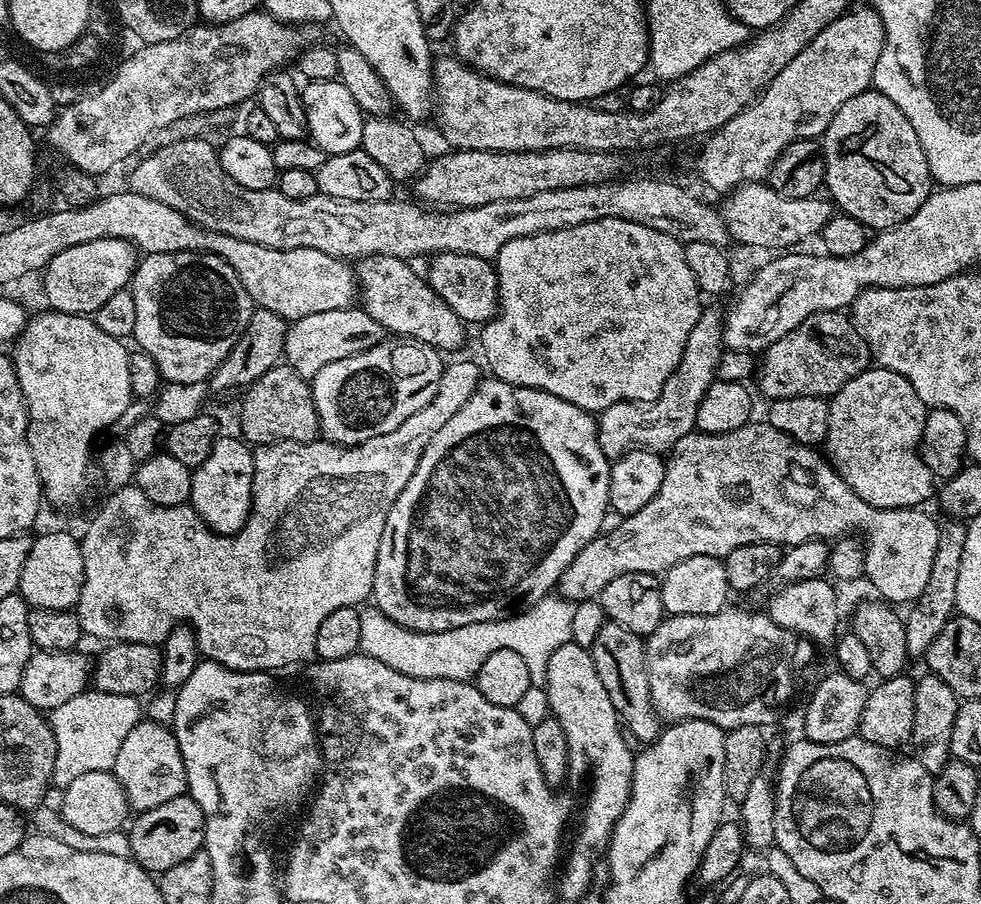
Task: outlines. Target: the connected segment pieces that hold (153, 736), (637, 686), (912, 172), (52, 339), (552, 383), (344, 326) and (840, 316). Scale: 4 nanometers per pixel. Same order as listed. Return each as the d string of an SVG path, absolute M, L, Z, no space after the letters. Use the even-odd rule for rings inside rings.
M147 718L141 719L130 734L126 734L126 739L122 742L122 747L118 750L118 758L114 762L112 771L118 778L122 790L128 799L128 807L133 813L139 814L146 810L154 810L154 806L162 806L170 802L170 798L178 798L185 795L188 790L186 782L186 766L182 762L182 754L178 750L178 742L171 727L167 724L157 724L155 720Z
M608 620L602 630L598 630L598 638L592 643L590 651L594 658L594 670L598 670L598 678L602 678L602 686L606 686L606 694L623 727L630 733L633 741L641 740L641 745L648 746L660 735L662 721L652 707L644 646L645 641L641 636L626 630L626 626L618 626L618 622Z
M869 90L854 94L850 102L842 102L824 132L822 151L827 195L843 215L858 218L869 230L893 228L906 222L933 191L930 166L910 118L881 92Z
M44 310L41 316L33 315L25 326L24 333L14 342L10 352L12 365L16 367L18 386L22 386L28 407L28 441L47 503L49 500L60 508L68 508L83 498L84 491L88 488L92 464L94 468L94 452L92 454L88 449L92 439L100 431L108 430L134 399L128 361L130 352L124 347L125 341L110 338L110 334L98 330L91 315L79 316L51 310Z
M602 218L598 222L586 222L582 226L570 226L566 230L554 230L534 234L526 238L514 238L506 242L494 261L496 276L499 278L499 306L497 313L484 325L482 344L484 346L485 367L495 379L510 382L511 385L526 386L532 389L546 390L555 397L569 400L574 406L584 408L593 414L599 414L612 404L620 401L652 403L682 362L690 330L698 322L702 305L701 293L694 282L694 274L686 263L684 245L670 234L638 226L638 222L626 222L622 218Z
M353 306L342 310L322 310L322 314L306 314L288 325L284 360L301 378L311 381L330 362L342 362L354 354L362 354L386 339L382 325L374 322L363 307Z
M843 311L810 314L806 322L764 349L758 360L760 392L768 402L794 396L831 398L869 364L868 343L853 326L851 315Z

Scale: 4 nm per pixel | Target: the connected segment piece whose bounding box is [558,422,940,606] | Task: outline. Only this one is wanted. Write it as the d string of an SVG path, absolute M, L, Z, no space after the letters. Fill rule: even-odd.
M749 422L738 430L730 430L730 434L706 434L699 430L686 434L686 438L682 438L670 449L669 456L672 457L667 457L664 460L664 477L662 478L662 486L658 486L658 494L654 494L654 498L650 498L650 502L646 502L646 506L642 506L642 510L638 510L632 516L623 517L614 530L601 531L599 536L596 536L586 546L582 546L582 550L578 550L574 562L570 562L570 566L566 566L566 570L562 574L558 585L559 595L563 596L565 600L573 602L594 600L602 594L602 590L606 590L606 586L610 586L610 582L614 582L614 578L618 578L622 574L634 574L635 572L663 574L669 572L674 565L686 558L694 558L695 556L718 556L723 558L730 554L730 550L738 550L738 546L750 546L750 542L770 542L781 546L791 546L801 544L807 540L832 542L837 538L847 537L849 534L859 534L862 537L864 550L864 576L866 580L869 580L881 592L877 593L893 606L901 606L900 604L908 606L915 602L923 594L926 582L929 581L930 570L934 567L934 554L938 551L940 532L938 520L935 520L932 516L927 516L923 507L875 508L870 506L870 502L862 502L862 498L858 498L858 494L854 494L854 490L850 490L850 486L846 486L846 482L837 474L831 463L821 453L821 457L816 453L819 451L815 447L798 443L794 438L782 434L782 430L778 430L772 424L767 422L756 423Z

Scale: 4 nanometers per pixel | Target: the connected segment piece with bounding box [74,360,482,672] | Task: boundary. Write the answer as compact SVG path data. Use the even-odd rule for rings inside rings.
M456 360L445 363L444 373L442 374L442 382L438 386L438 394L434 394L434 398L430 398L430 402L426 406L422 406L422 410L418 410L418 414L410 414L410 418L406 418L406 422L402 422L402 426L398 426L398 430L390 430L390 434L378 434L378 438L370 438L361 444L333 444L331 440L317 438L311 440L308 444L302 442L294 442L293 440L279 440L277 444L261 444L253 451L254 458L254 482L252 483L252 512L248 516L246 526L240 532L236 532L233 536L219 536L212 528L206 526L206 522L202 522L202 518L188 504L182 506L158 506L154 502L150 502L150 498L146 498L146 494L142 494L142 490L135 486L127 486L125 488L117 488L111 493L113 495L97 510L92 516L92 521L88 524L84 536L80 540L80 549L82 550L82 558L84 559L84 585L82 586L82 594L80 600L75 606L75 614L80 619L80 631L85 637L97 636L103 642L142 642L143 644L163 645L165 638L170 634L170 630L174 630L176 625L181 622L187 622L192 631L196 634L196 641L200 647L201 657L207 658L221 664L227 668L236 668L240 672L272 672L276 668L284 668L287 664L296 664L299 660L307 661L309 658L316 656L316 639L318 638L318 626L322 626L322 621L330 614L334 614L334 610L342 610L343 608L354 608L363 605L365 601L371 597L372 587L374 586L374 566L378 562L378 542L382 542L382 530L386 530L386 514L390 514L390 506L394 506L394 502L398 498L398 494L402 494L402 490L406 490L406 482L410 482L410 474L414 474L414 470L418 466L418 462L422 458L422 454L426 450L426 446L430 442L430 438L434 438L434 434L438 434L438 430L442 430L442 426L446 426L446 422L450 422L450 418L454 418L454 414L458 414L458 410L470 398L470 394L474 394L474 390L482 379L481 365L476 365L472 360Z

